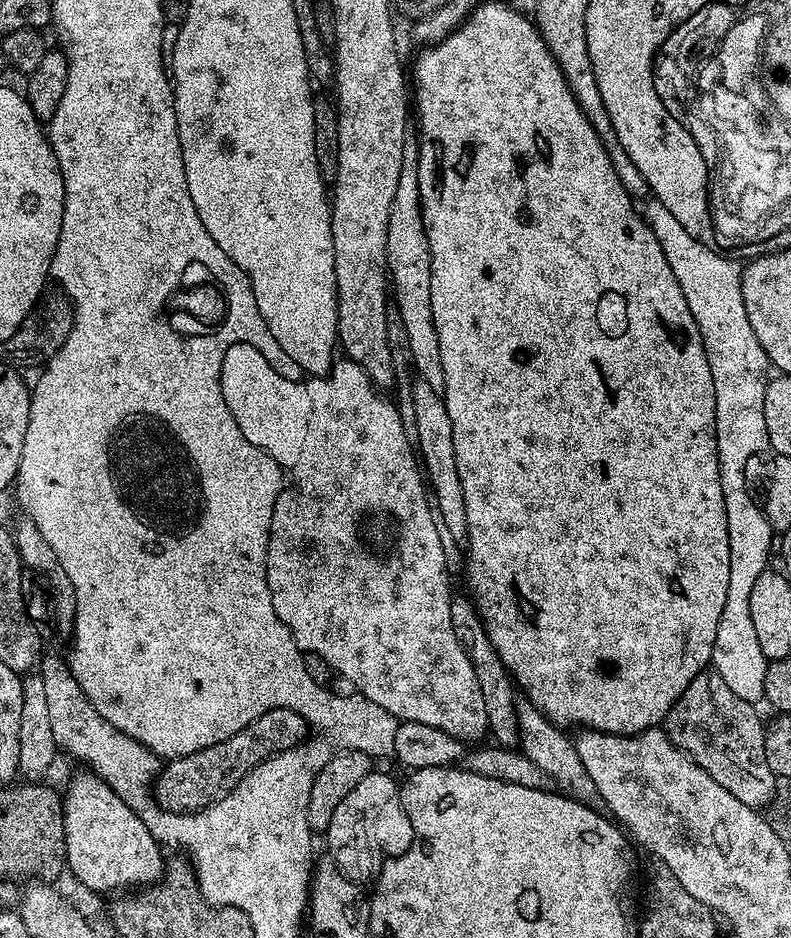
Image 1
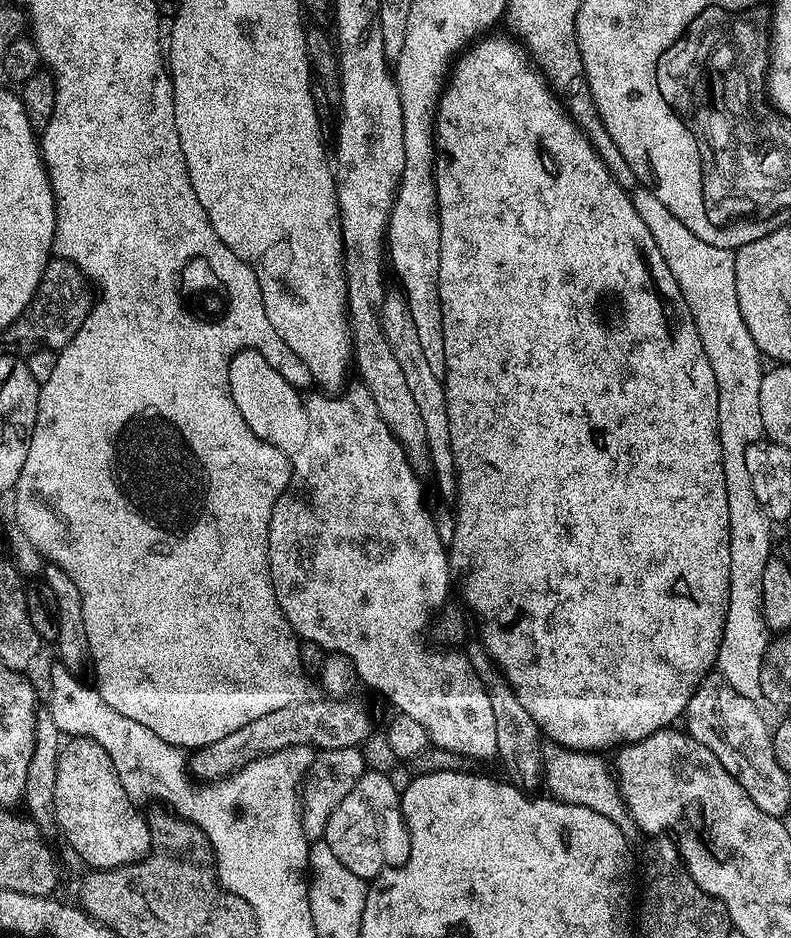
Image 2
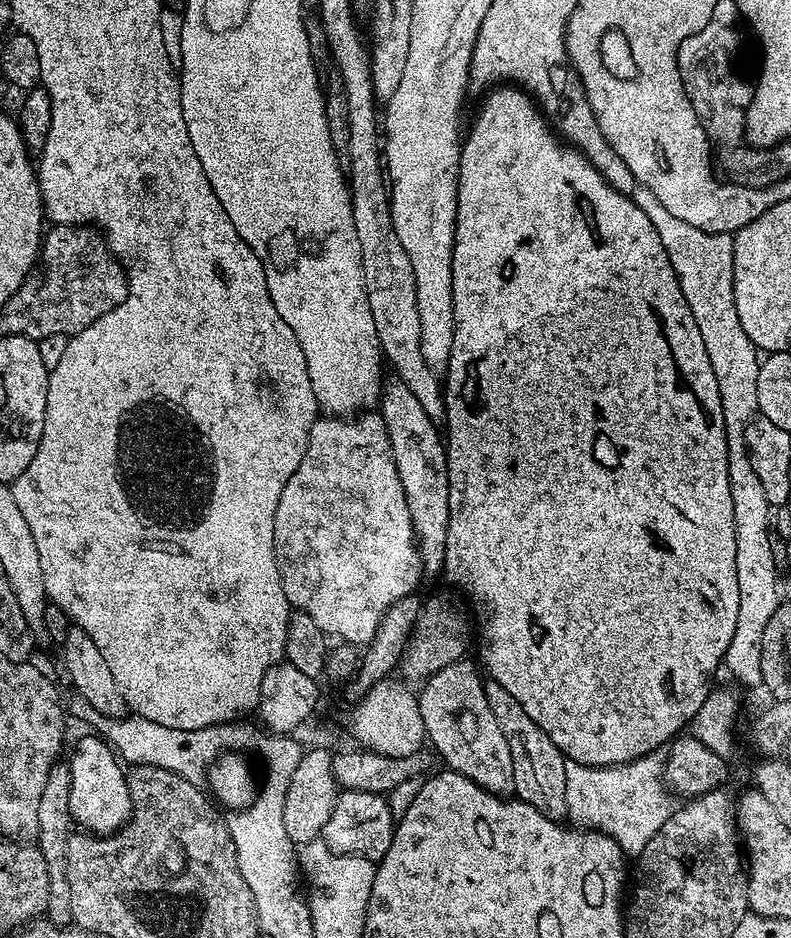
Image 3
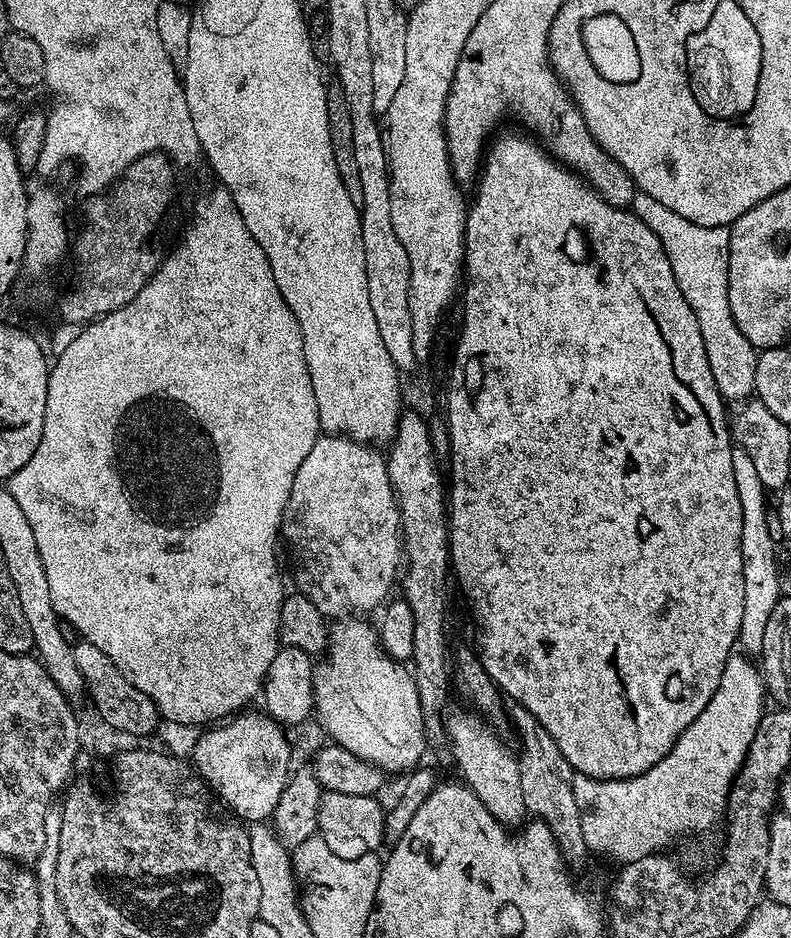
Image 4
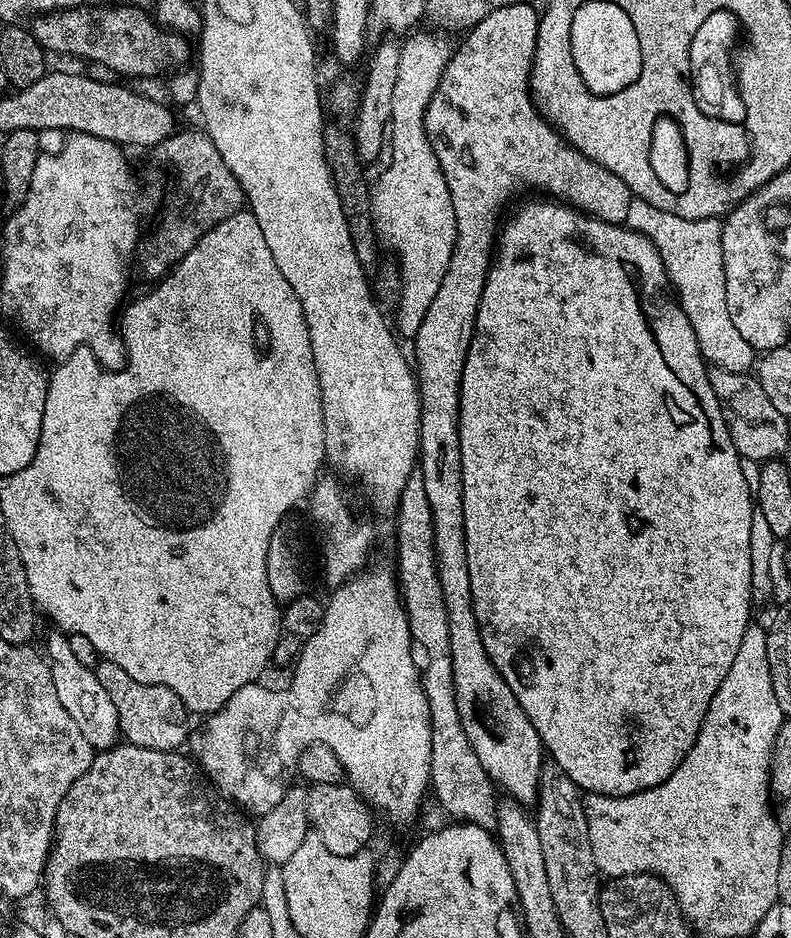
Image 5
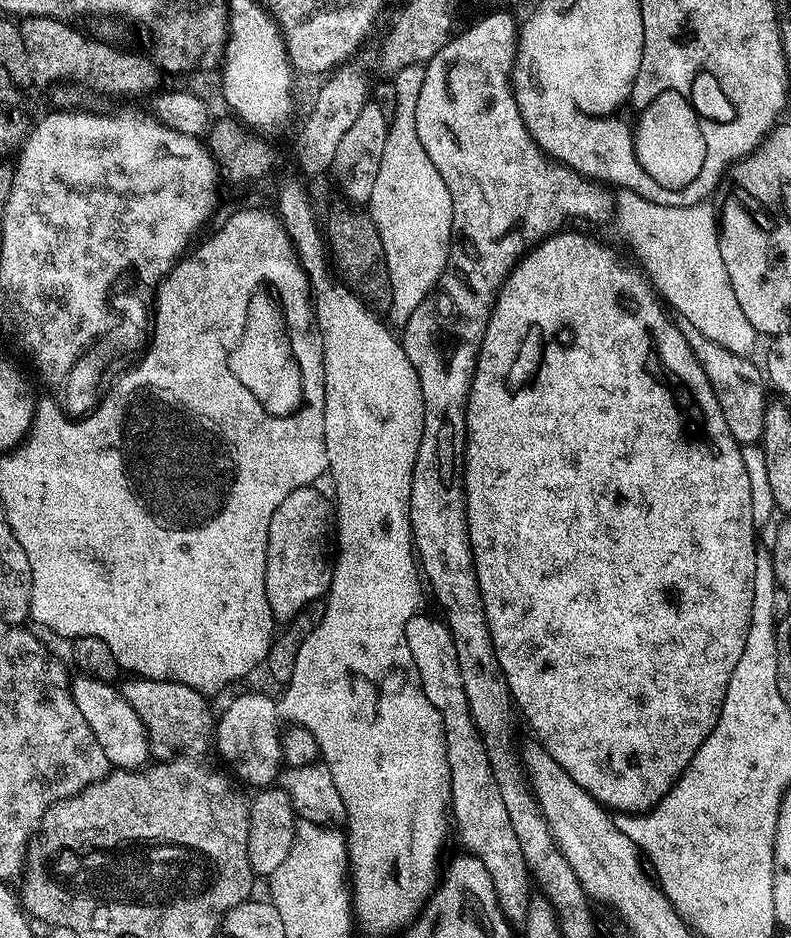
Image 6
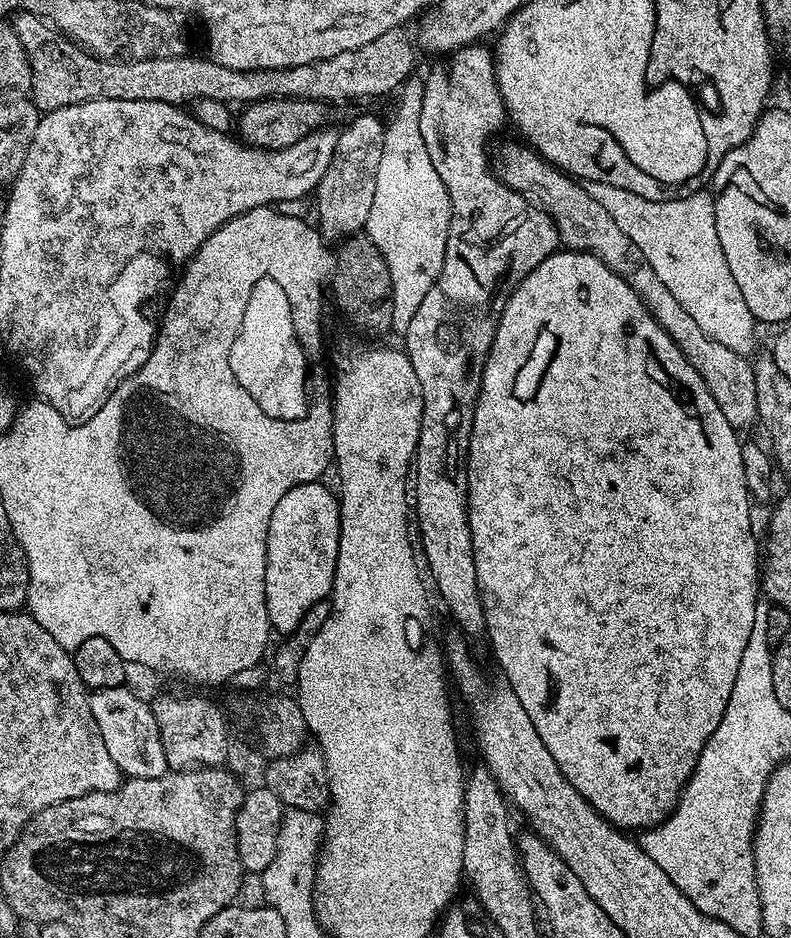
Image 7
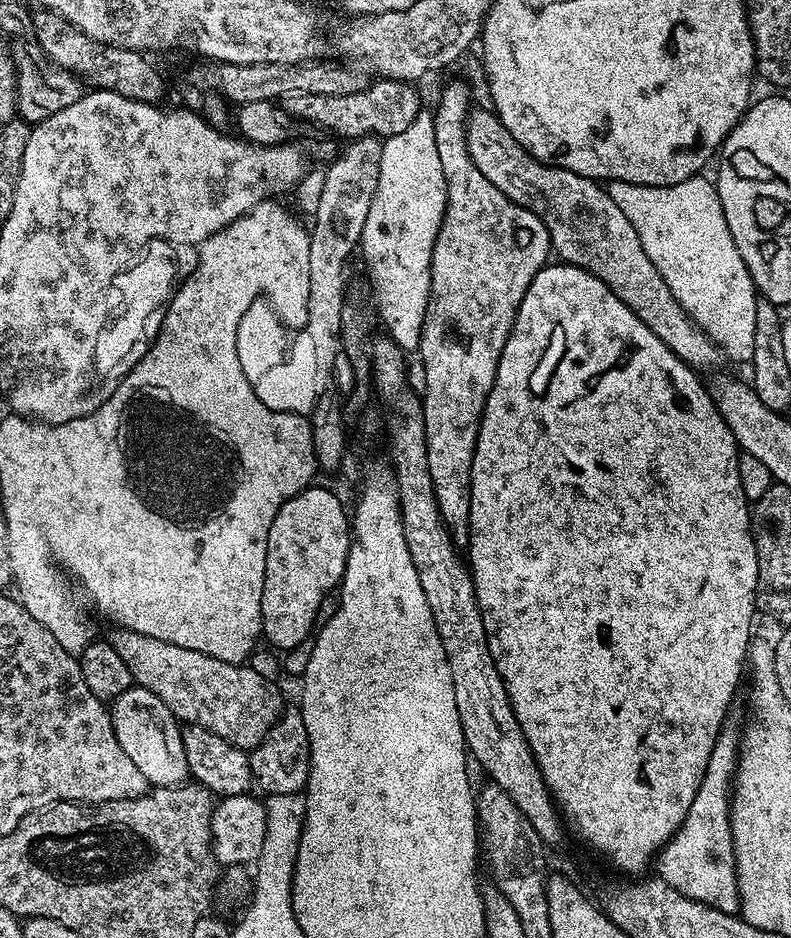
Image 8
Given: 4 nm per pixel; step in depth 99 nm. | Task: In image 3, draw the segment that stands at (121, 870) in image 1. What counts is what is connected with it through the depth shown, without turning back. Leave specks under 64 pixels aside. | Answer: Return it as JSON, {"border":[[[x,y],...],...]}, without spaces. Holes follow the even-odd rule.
{"border":[[[91,735],[77,742],[76,753],[72,760],[67,761],[70,770],[70,814],[73,821],[89,833],[111,834],[120,831],[132,818],[128,777],[112,745],[99,735]]]}

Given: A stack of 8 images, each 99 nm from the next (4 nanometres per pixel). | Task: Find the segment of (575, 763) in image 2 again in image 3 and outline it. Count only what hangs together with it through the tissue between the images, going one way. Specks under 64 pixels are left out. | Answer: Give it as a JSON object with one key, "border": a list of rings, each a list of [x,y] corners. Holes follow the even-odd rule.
{"border":[[[656,754],[643,756],[629,764],[616,764],[613,768],[568,762],[565,766],[567,819],[572,819],[571,823],[577,829],[601,832],[614,838],[625,857],[639,856],[646,842],[662,830],[674,811],[666,787],[665,765],[658,757]]]}

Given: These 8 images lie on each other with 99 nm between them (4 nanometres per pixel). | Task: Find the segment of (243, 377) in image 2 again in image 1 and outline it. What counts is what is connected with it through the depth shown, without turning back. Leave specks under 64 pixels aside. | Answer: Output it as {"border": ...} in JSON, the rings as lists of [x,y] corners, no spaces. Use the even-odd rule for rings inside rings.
{"border":[[[235,344],[224,351],[220,385],[222,398],[226,398],[226,406],[230,406],[230,414],[234,414],[234,422],[238,422],[248,444],[270,453],[283,469],[296,460],[310,406],[303,382],[282,378],[254,346]]]}

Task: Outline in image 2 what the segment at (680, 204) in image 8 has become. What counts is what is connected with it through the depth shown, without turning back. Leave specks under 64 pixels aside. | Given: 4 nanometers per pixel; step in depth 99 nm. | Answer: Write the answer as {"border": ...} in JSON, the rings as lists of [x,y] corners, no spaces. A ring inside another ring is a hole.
{"border":[[[637,186],[631,189],[630,195],[634,202],[634,210],[638,210],[638,218],[646,222],[646,230],[650,230],[654,242],[658,242],[658,250],[662,250],[662,258],[666,258],[666,266],[670,266],[682,298],[686,306],[690,306],[694,326],[698,326],[698,338],[702,338],[702,350],[706,350],[706,358],[710,358],[710,370],[714,370],[714,382],[718,386],[718,422],[720,438],[723,441],[728,436],[728,400],[758,400],[758,390],[762,390],[762,378],[765,373],[765,369],[760,368],[762,357],[758,346],[754,346],[754,338],[750,338],[750,330],[746,330],[742,310],[738,310],[738,290],[734,274],[735,251],[722,246],[710,246],[710,242],[702,242],[698,234],[686,230],[684,223],[674,218],[674,214],[670,214],[666,206],[662,206],[662,198],[658,198],[652,189]]]}

